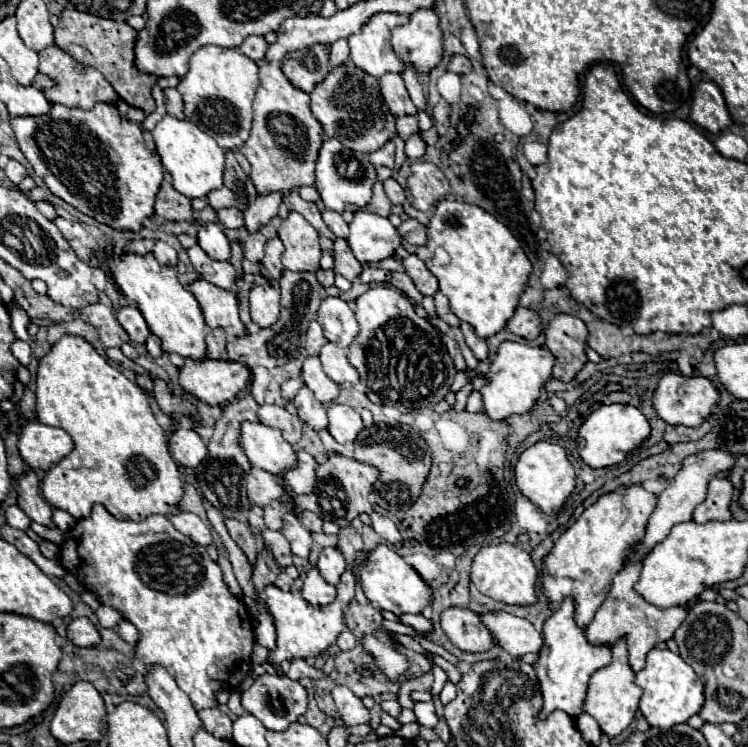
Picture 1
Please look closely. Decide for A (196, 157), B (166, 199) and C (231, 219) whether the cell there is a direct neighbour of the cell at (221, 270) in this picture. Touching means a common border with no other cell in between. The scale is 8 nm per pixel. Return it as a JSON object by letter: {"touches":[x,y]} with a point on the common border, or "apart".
{"A":"apart","B":"apart","C":"apart"}

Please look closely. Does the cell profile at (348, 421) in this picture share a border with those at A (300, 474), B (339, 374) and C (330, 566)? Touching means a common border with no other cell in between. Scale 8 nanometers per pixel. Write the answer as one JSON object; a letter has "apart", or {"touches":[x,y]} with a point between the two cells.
{"A":"apart","B":"apart","C":"apart"}

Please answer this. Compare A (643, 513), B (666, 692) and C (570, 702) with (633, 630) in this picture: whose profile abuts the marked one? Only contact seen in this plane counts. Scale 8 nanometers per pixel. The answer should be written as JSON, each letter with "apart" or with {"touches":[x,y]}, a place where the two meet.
{"A":{"touches":[607,594]},"B":{"touches":[645,660]},"C":{"touches":[593,643]}}

